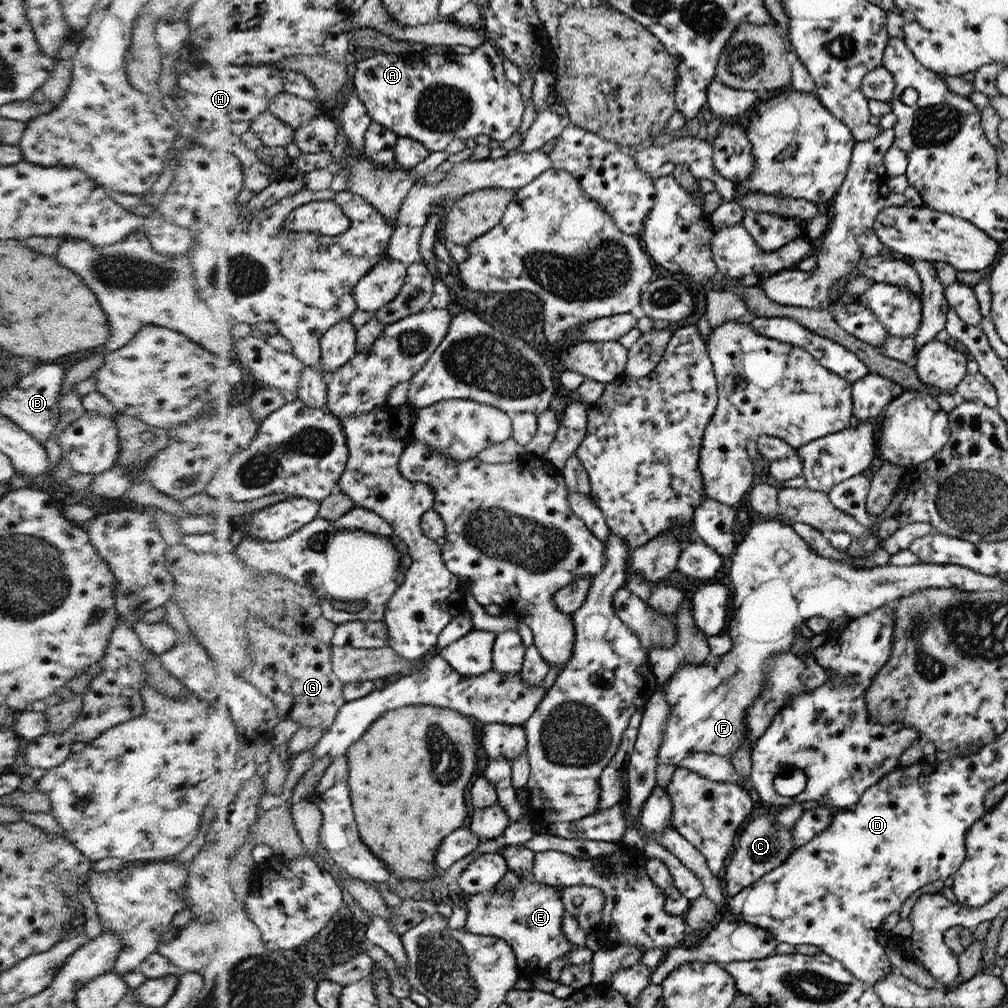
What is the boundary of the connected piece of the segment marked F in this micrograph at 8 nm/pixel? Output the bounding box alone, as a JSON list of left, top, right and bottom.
[657,515,1006,766]

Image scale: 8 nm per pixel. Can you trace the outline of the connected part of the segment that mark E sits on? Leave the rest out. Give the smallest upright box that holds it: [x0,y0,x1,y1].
[465,882,593,977]

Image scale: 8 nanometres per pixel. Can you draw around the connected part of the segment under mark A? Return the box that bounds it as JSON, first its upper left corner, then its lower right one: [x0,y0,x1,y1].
[354,40,524,153]

